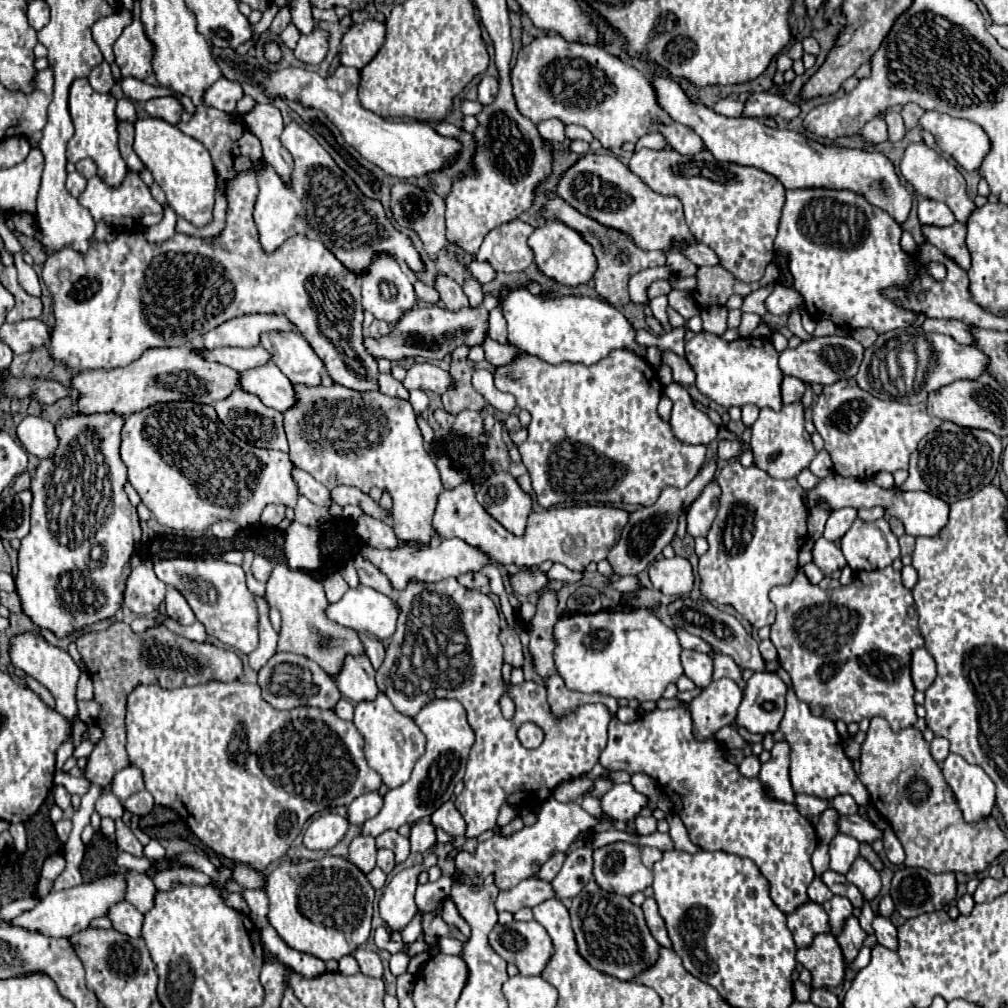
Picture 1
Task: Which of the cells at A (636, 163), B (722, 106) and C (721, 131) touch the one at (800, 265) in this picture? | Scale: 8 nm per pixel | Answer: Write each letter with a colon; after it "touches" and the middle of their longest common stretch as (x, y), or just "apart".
A: touches (778, 224)
B: apart
C: touches (854, 193)

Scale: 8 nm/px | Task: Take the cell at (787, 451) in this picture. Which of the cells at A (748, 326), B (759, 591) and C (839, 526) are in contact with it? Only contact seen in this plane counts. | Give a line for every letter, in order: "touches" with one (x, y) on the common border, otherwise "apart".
A: apart
B: touches (771, 475)
C: apart

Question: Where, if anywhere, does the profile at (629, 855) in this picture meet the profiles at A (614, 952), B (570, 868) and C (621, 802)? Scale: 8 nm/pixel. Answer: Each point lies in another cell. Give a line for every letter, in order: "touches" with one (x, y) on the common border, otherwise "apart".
A: touches (609, 891)
B: touches (593, 864)
C: apart

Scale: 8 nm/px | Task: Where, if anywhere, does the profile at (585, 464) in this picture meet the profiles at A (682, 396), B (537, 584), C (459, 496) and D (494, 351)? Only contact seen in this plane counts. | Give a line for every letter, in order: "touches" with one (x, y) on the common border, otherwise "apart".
A: touches (682, 440)
B: apart
C: touches (578, 504)
D: touches (509, 361)

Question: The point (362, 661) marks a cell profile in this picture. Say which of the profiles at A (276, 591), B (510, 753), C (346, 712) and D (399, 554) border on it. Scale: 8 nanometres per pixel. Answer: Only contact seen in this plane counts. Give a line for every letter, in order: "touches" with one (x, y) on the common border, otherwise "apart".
A: touches (344, 658)
B: touches (375, 680)
C: touches (348, 700)
D: apart

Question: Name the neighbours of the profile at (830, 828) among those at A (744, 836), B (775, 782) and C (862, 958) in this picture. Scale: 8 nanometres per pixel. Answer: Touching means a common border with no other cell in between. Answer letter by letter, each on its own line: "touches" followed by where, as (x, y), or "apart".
A: touches (815, 832)
B: apart
C: apart

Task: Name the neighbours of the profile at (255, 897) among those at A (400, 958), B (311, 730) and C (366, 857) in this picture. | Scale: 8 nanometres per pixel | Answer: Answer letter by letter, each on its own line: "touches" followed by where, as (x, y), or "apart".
A: apart
B: touches (242, 888)
C: apart

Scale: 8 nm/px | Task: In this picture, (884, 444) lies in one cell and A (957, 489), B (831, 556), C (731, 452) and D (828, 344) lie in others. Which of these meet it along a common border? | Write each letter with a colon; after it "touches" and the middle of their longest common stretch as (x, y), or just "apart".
A: touches (920, 440)
B: apart
C: apart
D: touches (836, 381)

